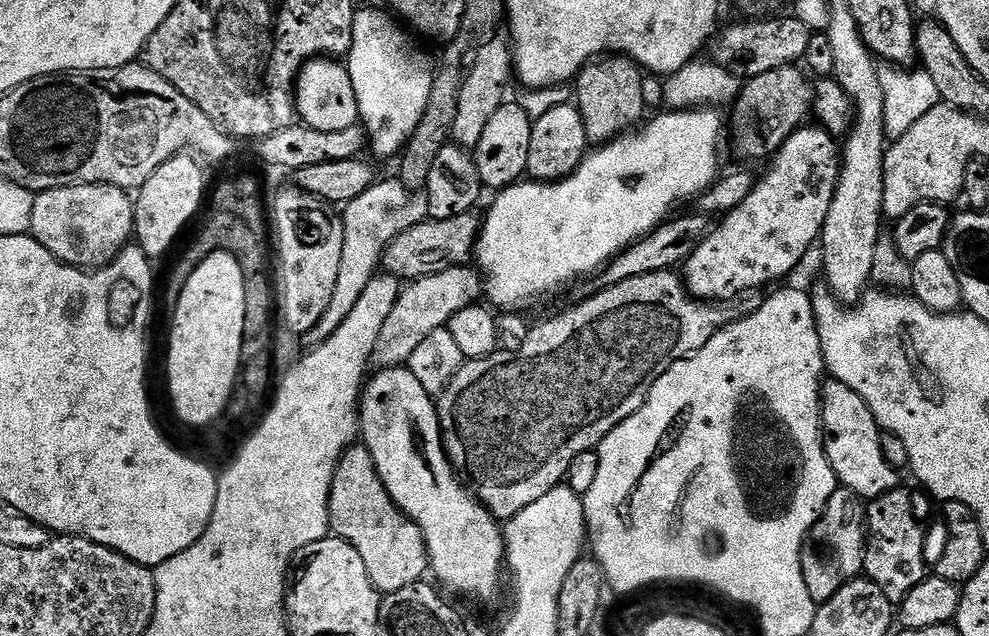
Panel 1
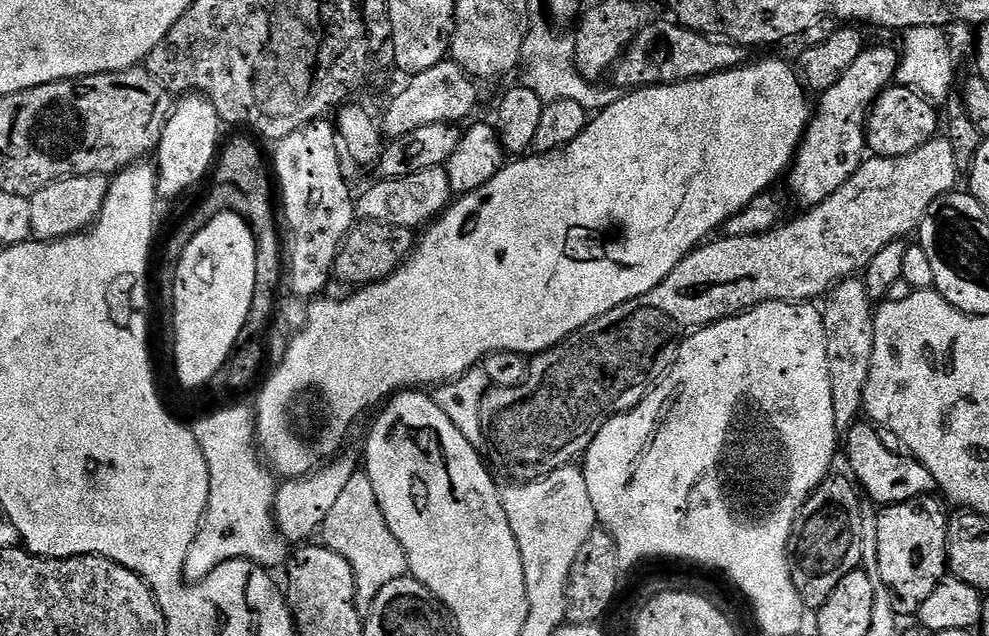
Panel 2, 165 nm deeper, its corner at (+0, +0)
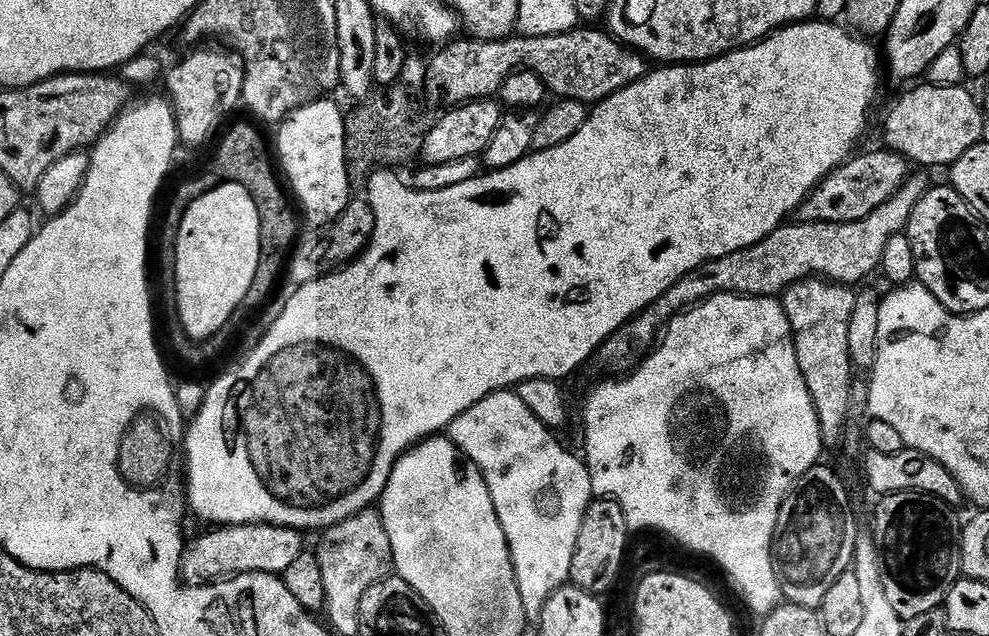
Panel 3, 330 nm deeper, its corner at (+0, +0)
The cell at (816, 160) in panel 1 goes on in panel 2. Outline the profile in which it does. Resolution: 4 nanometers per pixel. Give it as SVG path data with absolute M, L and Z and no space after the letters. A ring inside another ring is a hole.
M886 45L865 47L850 65L850 70L838 79L830 89L819 93L820 105L815 105L808 129L800 142L800 149L786 173L787 191L791 199L804 204L805 209L815 208L826 202L834 190L846 186L846 182L866 159L866 121L872 103L897 79L901 53Z

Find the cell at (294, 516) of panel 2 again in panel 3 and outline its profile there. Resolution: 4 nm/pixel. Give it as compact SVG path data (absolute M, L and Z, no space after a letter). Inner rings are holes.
M229 524L208 531L212 532L187 541L184 557L180 560L180 575L183 583L189 586L255 572L280 576L292 565L294 558L306 550L305 537L295 528L279 528L273 524Z

